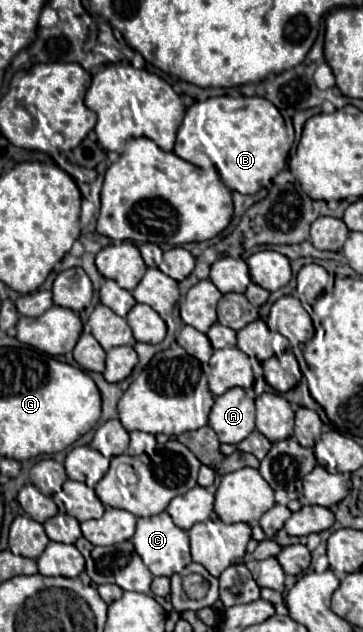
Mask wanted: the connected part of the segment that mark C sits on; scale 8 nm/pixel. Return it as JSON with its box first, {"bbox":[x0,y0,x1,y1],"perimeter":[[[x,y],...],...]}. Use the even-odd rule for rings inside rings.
{"bbox":[133,512,191,578],"perimeter":[[[161,512],[157,516],[137,520],[137,532],[133,536],[133,546],[135,546],[137,554],[141,556],[141,560],[145,562],[145,566],[153,572],[153,576],[169,578],[169,576],[181,572],[191,562],[187,540],[189,540],[187,532],[177,528],[167,512]]]}

